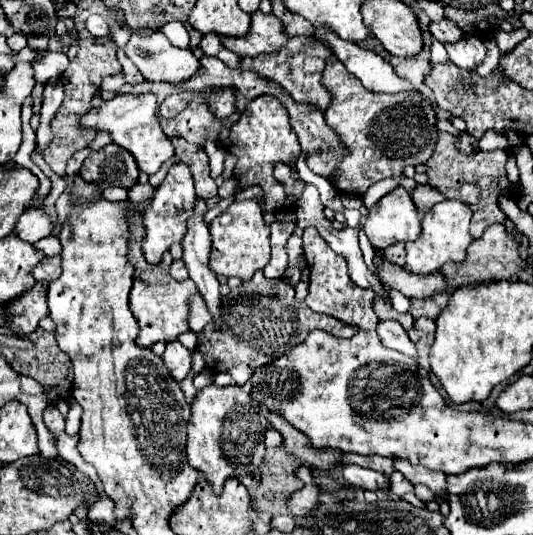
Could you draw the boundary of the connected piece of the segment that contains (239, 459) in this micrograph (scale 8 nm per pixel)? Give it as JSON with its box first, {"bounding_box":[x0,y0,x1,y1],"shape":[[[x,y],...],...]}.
{"bounding_box":[188,384,268,496],"shape":[[[214,384],[202,388],[192,402],[192,416],[188,420],[188,464],[204,474],[218,496],[228,478],[238,478],[248,468],[264,464],[264,434],[268,428],[266,410],[256,406],[240,386],[230,384],[218,388]]]}

